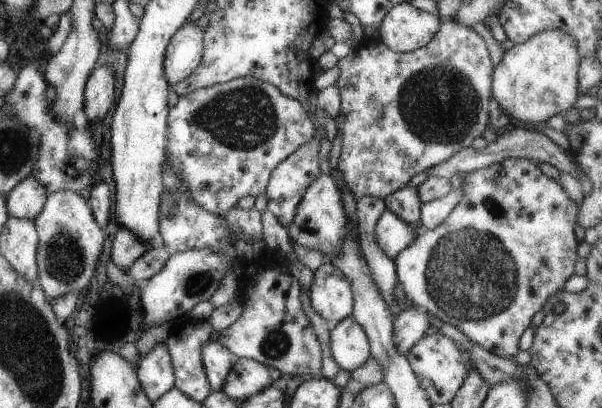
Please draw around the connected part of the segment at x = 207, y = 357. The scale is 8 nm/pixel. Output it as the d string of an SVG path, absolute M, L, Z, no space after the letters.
M208 340L201 351L208 381L214 392L222 390L236 357L217 340Z

